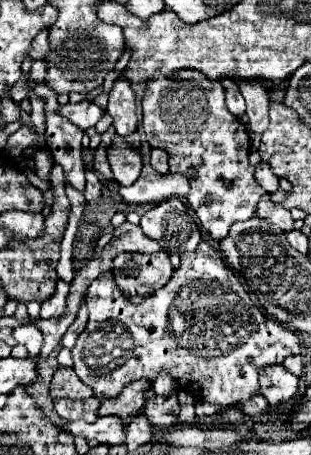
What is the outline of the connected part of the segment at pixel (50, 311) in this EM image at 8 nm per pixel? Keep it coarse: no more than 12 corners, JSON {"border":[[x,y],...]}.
{"border":[[58,281],[56,293],[42,303],[42,319],[60,317],[70,285]]}

